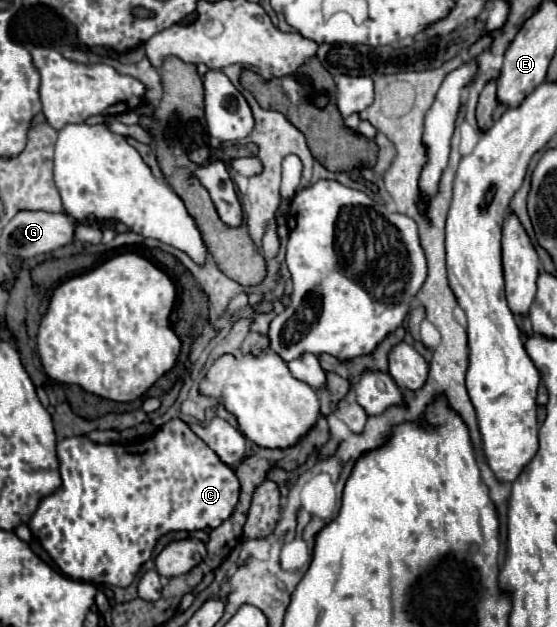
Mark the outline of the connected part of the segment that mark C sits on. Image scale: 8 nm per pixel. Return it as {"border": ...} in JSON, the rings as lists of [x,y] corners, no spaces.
{"border":[[[170,420],[166,422],[164,426],[160,426],[160,430],[144,440],[144,452],[138,450],[138,448],[132,448],[132,446],[122,446],[122,444],[94,444],[92,440],[88,440],[86,436],[74,436],[74,438],[64,438],[56,444],[56,454],[58,454],[58,460],[60,460],[60,478],[62,478],[62,484],[56,492],[52,492],[50,496],[42,498],[38,510],[34,512],[32,520],[28,522],[32,534],[42,542],[44,550],[52,556],[52,560],[58,564],[58,568],[74,578],[74,580],[84,580],[84,582],[92,582],[92,584],[114,584],[114,586],[128,586],[140,566],[152,556],[152,548],[156,544],[156,540],[160,536],[164,536],[166,532],[172,532],[172,530],[188,530],[188,532],[194,532],[194,530],[214,530],[216,526],[220,526],[222,520],[228,520],[234,512],[234,506],[238,502],[238,494],[240,494],[240,482],[236,478],[236,474],[224,464],[220,462],[220,458],[182,422],[182,420]]]}

